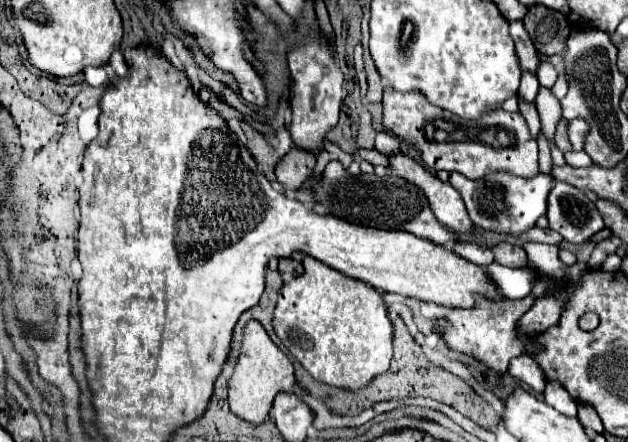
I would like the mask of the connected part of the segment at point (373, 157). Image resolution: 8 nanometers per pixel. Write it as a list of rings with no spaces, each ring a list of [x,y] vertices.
[[[358,150],[356,152],[360,158],[364,158],[364,160],[368,160],[372,166],[384,166],[384,168],[388,168],[388,158],[384,156],[384,154],[380,154],[378,150]]]

